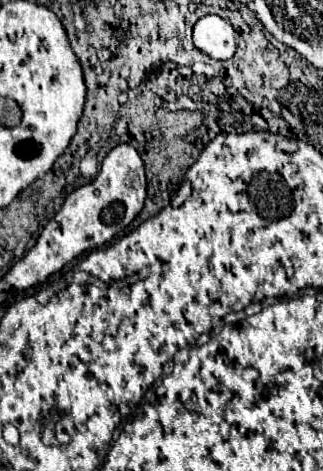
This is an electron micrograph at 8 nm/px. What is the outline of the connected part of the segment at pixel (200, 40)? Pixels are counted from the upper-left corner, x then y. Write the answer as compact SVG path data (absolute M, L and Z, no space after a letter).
M203 16L197 20L193 26L193 42L213 60L229 60L237 50L231 22L219 16Z

